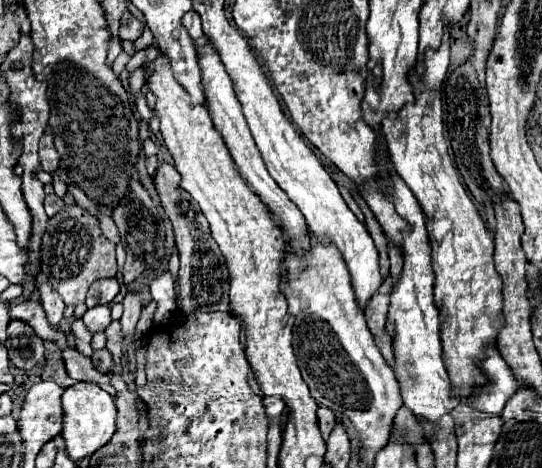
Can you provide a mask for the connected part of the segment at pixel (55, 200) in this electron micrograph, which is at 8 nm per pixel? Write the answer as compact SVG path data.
M50 194L50 196L46 196L46 200L44 200L44 208L46 208L46 214L48 214L48 216L54 216L58 210L64 208L64 200L58 198L56 194Z

